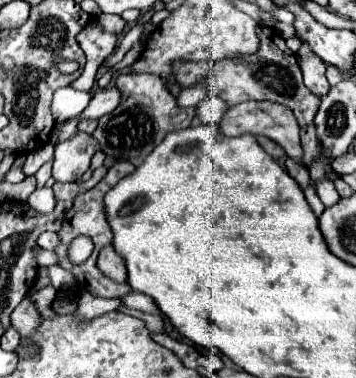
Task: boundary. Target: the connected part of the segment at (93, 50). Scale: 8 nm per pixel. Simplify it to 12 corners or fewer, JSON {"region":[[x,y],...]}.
{"region":[[98,22],[78,34],[86,66],[70,86],[90,90],[116,36]]}

